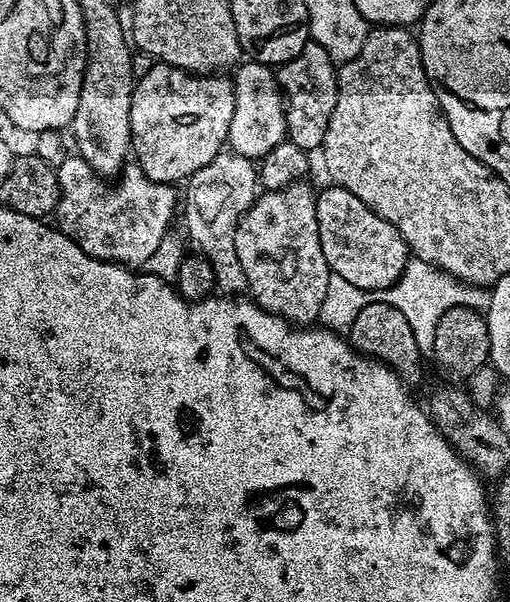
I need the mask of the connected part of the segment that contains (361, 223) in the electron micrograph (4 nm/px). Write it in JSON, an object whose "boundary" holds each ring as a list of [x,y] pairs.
{"boundary":[[[337,184],[318,190],[315,198],[315,218],[332,274],[347,279],[359,290],[388,289],[403,274],[409,260],[405,239],[381,215],[377,215],[357,195]]]}

